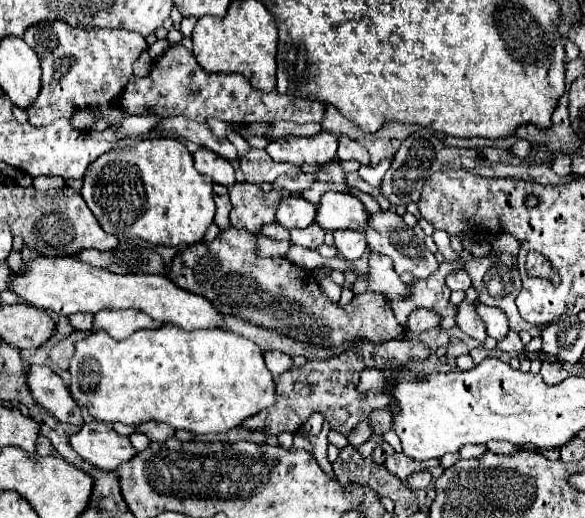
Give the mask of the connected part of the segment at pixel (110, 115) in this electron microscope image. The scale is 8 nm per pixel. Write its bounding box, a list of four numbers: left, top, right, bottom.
[24,22,146,126]

